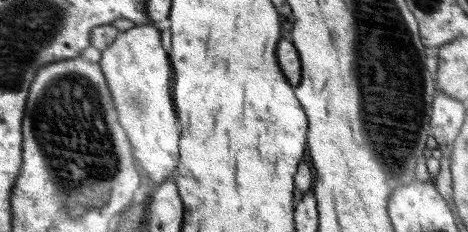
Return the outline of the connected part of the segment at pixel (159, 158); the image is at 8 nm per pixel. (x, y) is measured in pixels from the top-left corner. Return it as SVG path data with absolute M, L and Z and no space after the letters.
M136 25L118 33L114 42L101 52L99 64L108 81L109 91L118 104L118 120L134 144L134 160L150 176L149 190L161 186L169 176L173 176L178 164L178 138L180 124L174 112L174 102L170 94L172 68L168 54L160 46L160 32L154 26Z

